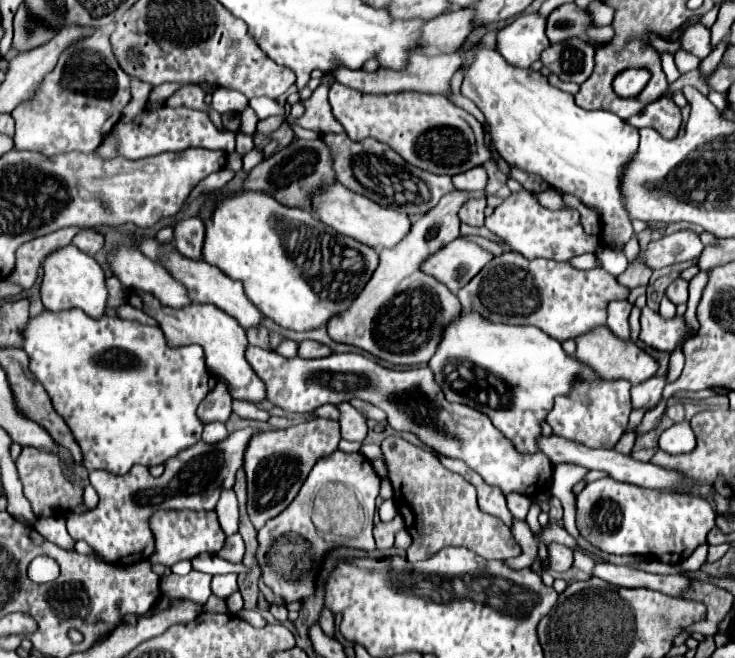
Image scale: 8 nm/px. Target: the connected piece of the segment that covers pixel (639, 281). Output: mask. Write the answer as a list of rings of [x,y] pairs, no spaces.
[[[628,263],[626,271],[622,275],[618,275],[616,279],[622,285],[634,289],[634,287],[640,287],[640,285],[648,285],[650,275],[652,275],[652,271],[648,271],[644,265],[640,265],[640,263]]]

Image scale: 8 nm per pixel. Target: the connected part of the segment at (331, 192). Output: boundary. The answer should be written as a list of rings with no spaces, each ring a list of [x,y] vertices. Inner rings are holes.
[[[332,183],[328,191],[320,191],[316,199],[312,199],[312,215],[316,215],[322,223],[338,231],[340,235],[348,235],[368,247],[394,247],[398,241],[402,241],[410,229],[410,219],[406,213],[398,213],[394,209],[380,207],[378,203],[370,201],[364,195],[356,195],[354,191],[348,191],[340,183]]]

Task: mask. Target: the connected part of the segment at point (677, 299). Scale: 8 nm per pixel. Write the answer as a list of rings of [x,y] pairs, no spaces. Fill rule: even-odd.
[[[678,277],[678,279],[676,279],[674,283],[670,283],[670,287],[666,289],[666,297],[668,297],[674,305],[686,303],[686,301],[688,301],[688,283]]]

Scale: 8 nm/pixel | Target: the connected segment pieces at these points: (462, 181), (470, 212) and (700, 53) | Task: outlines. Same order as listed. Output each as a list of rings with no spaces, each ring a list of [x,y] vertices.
[[[472,167],[460,175],[454,175],[454,187],[460,191],[482,191],[486,187],[488,175],[486,169],[480,167]]]
[[[486,199],[468,201],[460,213],[462,223],[472,225],[472,227],[482,227],[484,225],[484,207],[486,207]]]
[[[704,25],[688,27],[682,37],[682,49],[694,53],[698,59],[706,59],[708,53],[712,51],[710,27],[704,27]]]

